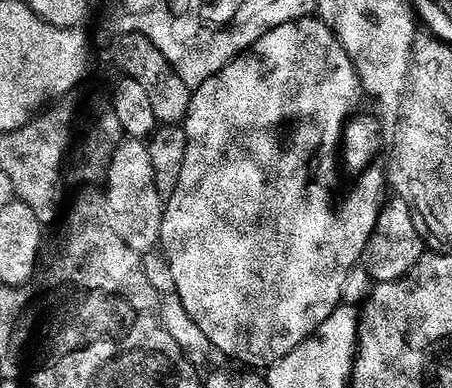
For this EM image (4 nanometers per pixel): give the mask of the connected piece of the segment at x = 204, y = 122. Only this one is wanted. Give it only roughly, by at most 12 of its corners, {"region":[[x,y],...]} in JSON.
{"region":[[319,17],[194,88],[159,250],[217,352],[341,306],[383,174],[362,99]]}

